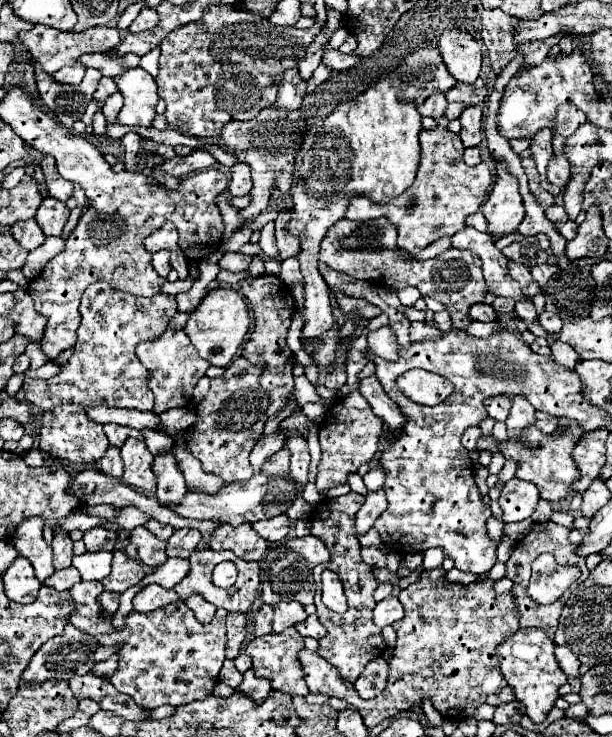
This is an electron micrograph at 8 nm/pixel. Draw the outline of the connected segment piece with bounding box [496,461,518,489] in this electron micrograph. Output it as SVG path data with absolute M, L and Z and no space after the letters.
M506 461L506 463L504 463L504 467L502 467L502 471L498 473L498 483L496 483L496 487L498 487L498 489L502 489L502 487L504 487L504 483L506 483L508 479L512 479L512 477L514 477L516 469L518 469L518 465L516 465L516 463Z

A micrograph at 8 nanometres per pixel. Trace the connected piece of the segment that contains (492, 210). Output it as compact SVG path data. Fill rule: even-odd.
M496 161L496 169L498 179L488 201L482 205L482 213L488 221L488 233L502 237L518 233L518 227L524 221L524 205L518 193L518 181L506 173L506 167L500 161Z

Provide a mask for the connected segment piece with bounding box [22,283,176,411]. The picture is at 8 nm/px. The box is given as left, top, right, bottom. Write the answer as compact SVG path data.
M94 283L82 295L80 315L82 323L72 357L60 367L58 375L50 379L28 379L22 385L24 399L40 411L50 411L66 403L152 411L154 395L148 387L148 369L140 363L136 347L144 341L158 339L166 331L168 321L176 315L176 297L166 293L136 297L116 291L106 283Z

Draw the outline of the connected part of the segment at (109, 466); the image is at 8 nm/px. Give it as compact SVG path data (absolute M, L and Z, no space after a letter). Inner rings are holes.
M108 447L108 451L104 453L104 459L98 459L94 463L94 467L98 471L104 471L106 475L112 475L112 477L118 477L120 479L122 477L122 469L124 469L122 459L120 459L120 449Z

